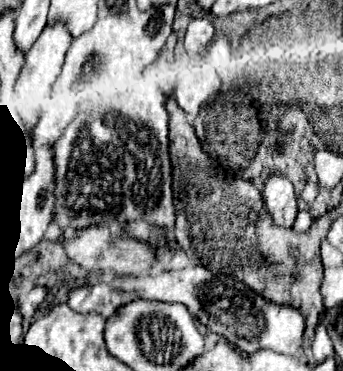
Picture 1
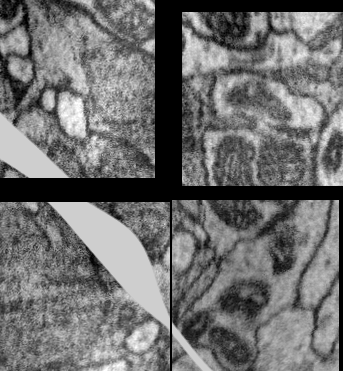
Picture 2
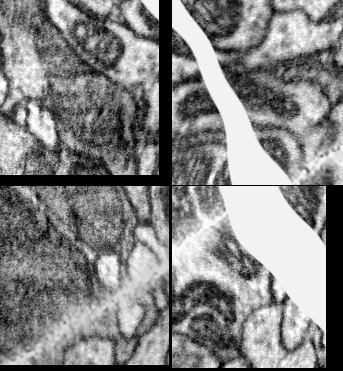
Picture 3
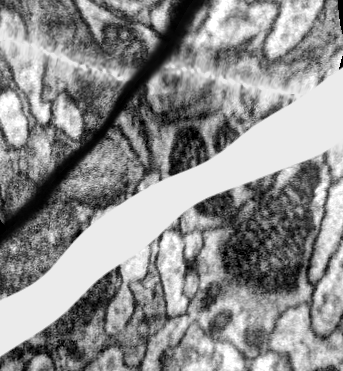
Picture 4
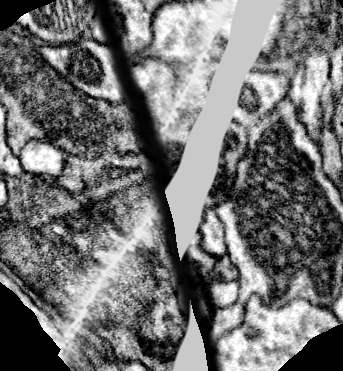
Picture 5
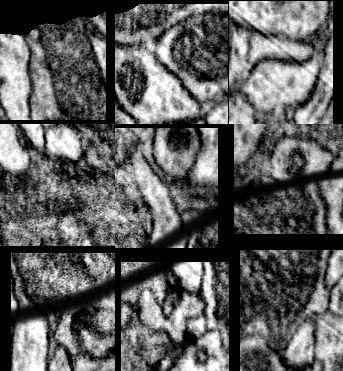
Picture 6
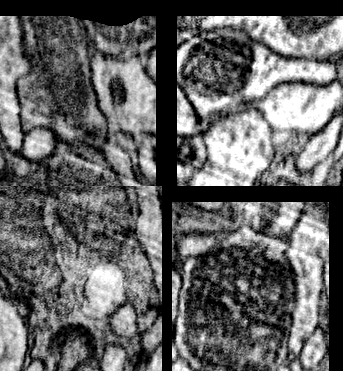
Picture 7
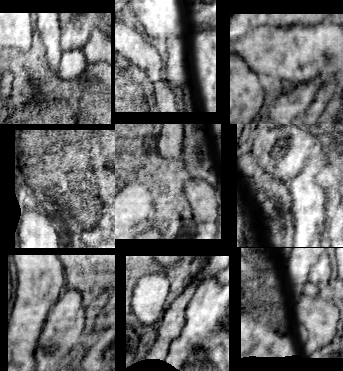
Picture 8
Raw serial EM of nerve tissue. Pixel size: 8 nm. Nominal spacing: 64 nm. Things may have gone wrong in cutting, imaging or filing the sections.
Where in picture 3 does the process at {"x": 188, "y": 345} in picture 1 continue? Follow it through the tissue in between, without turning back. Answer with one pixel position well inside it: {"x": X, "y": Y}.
{"x": 215, "y": 12}

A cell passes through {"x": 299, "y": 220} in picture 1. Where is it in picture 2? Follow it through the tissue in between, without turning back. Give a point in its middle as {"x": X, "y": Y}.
{"x": 48, "y": 101}

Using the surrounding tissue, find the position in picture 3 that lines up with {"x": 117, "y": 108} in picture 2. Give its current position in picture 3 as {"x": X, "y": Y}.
{"x": 87, "y": 131}

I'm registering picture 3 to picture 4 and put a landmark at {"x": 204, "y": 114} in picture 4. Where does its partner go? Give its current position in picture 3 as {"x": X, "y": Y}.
{"x": 214, "y": 151}

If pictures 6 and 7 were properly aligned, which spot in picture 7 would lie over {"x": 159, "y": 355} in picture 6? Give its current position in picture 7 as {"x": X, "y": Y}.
{"x": 134, "y": 365}

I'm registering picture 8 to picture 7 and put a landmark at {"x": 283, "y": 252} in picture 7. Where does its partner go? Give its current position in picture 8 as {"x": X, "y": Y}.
{"x": 295, "y": 179}

